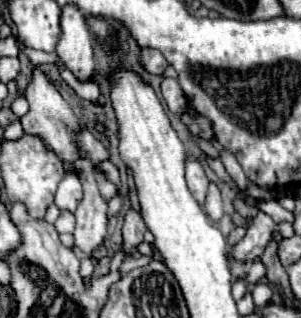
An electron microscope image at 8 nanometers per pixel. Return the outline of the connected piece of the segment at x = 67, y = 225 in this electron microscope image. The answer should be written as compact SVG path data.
M62 210L60 218L56 220L56 230L58 232L72 232L74 230L74 214L68 210Z

